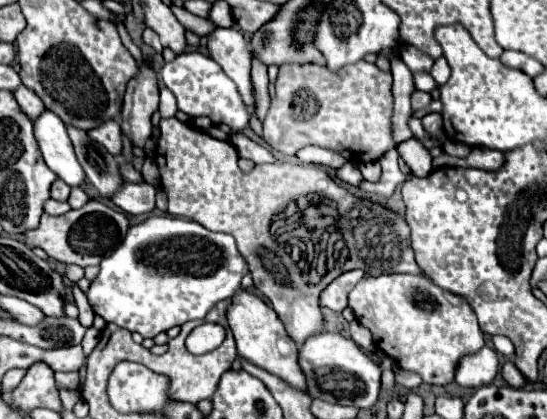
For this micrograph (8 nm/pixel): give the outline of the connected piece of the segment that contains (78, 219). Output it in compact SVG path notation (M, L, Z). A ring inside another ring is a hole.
M88 201L78 211L68 211L66 215L60 217L44 213L40 225L34 231L24 233L24 243L30 249L34 247L44 249L48 257L64 265L88 267L88 265L100 265L100 261L108 257L122 243L126 231L128 231L128 219L124 213L112 209L104 201Z

